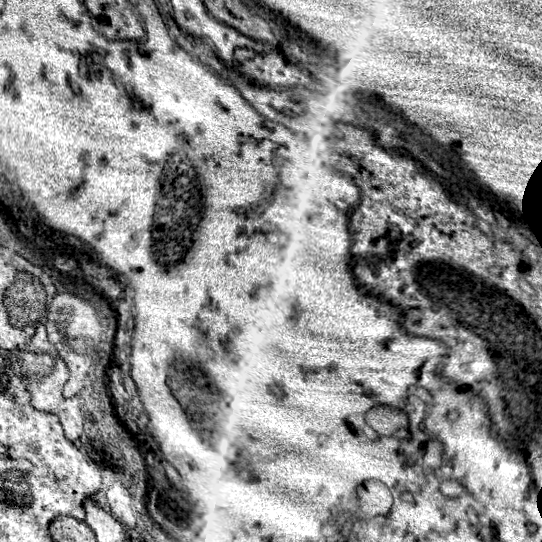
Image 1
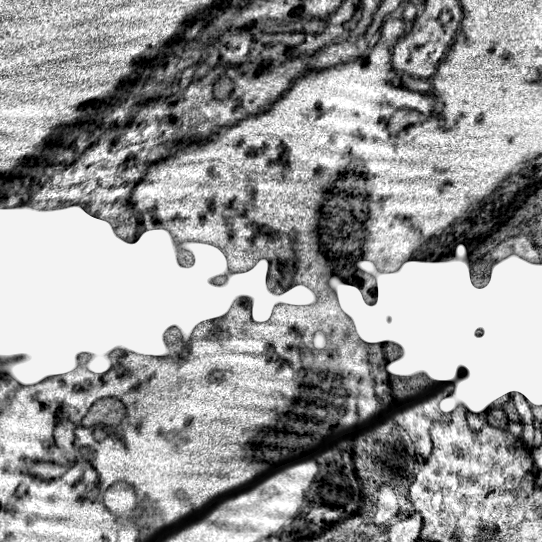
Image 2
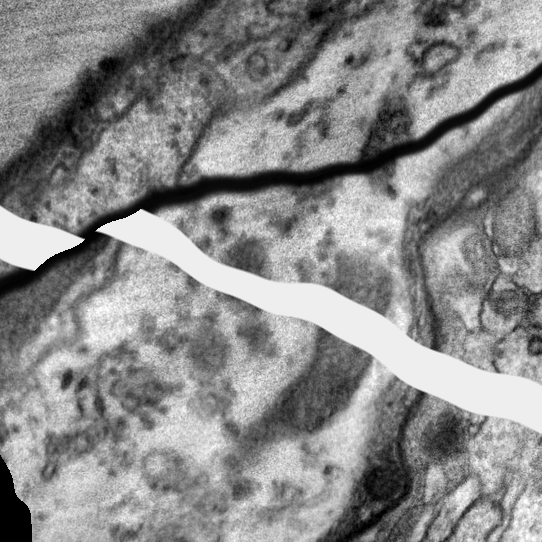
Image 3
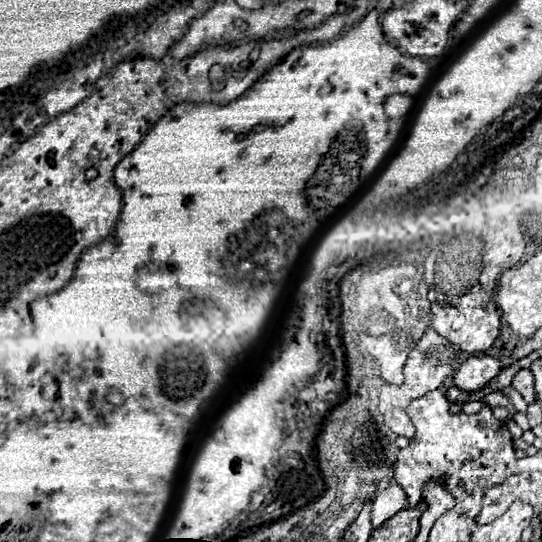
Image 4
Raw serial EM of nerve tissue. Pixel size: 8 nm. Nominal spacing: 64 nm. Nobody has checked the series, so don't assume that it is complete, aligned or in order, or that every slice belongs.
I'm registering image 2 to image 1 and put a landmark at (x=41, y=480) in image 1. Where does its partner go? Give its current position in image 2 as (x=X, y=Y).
(x=454, y=514)

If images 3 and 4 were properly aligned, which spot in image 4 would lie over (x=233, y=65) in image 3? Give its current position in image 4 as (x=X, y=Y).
(x=193, y=73)

